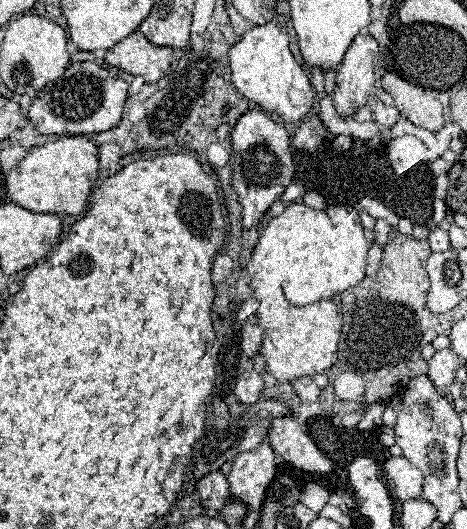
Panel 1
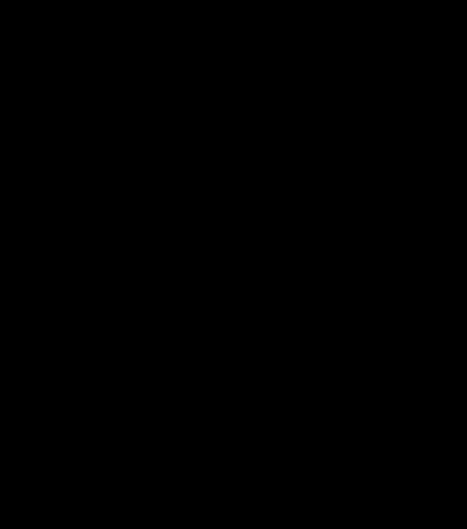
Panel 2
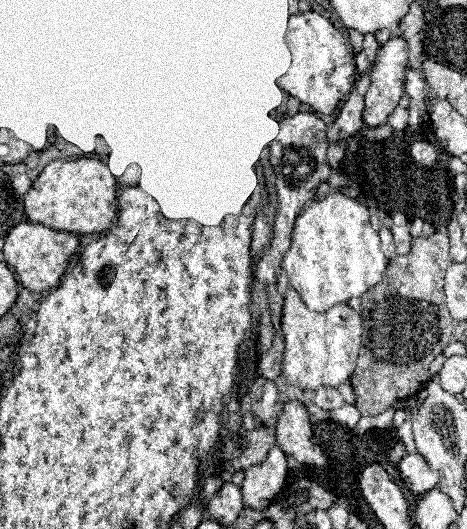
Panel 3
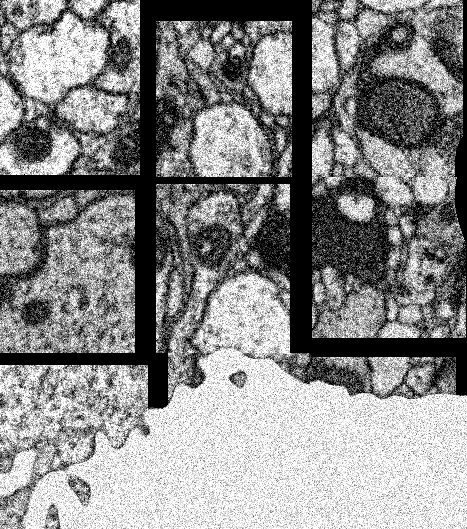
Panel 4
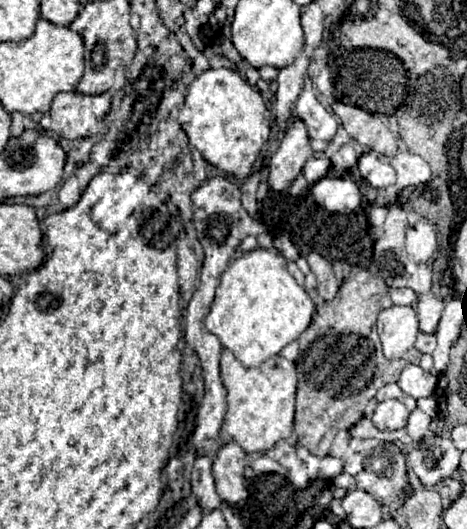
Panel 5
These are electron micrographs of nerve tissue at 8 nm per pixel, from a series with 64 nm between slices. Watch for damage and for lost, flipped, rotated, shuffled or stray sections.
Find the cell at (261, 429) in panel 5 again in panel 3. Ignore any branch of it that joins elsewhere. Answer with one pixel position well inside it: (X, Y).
(322, 349)

